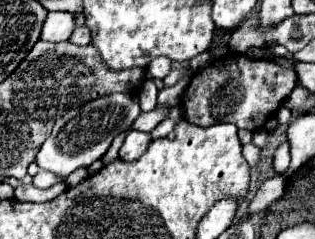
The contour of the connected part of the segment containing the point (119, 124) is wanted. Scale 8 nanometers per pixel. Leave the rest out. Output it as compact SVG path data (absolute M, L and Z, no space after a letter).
M124 93L100 97L94 101L88 101L82 107L70 109L64 117L56 121L50 137L44 141L44 145L38 151L36 163L42 169L48 169L66 179L78 167L90 167L96 159L100 159L108 151L112 139L124 129L128 129L138 115L140 115L138 99L126 97Z

